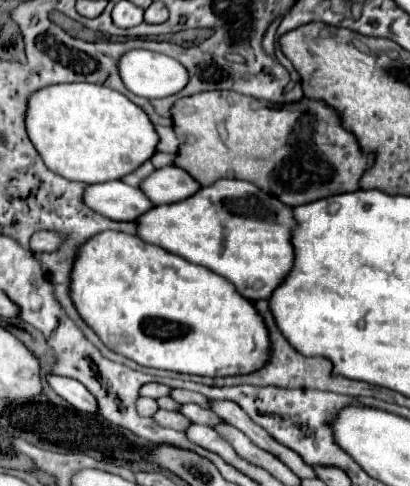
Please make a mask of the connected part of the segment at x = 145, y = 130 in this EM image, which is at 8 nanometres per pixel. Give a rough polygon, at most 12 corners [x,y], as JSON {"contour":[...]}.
{"contour":[[88,82],[38,90],[26,130],[52,172],[124,178],[160,142],[140,106]]}

